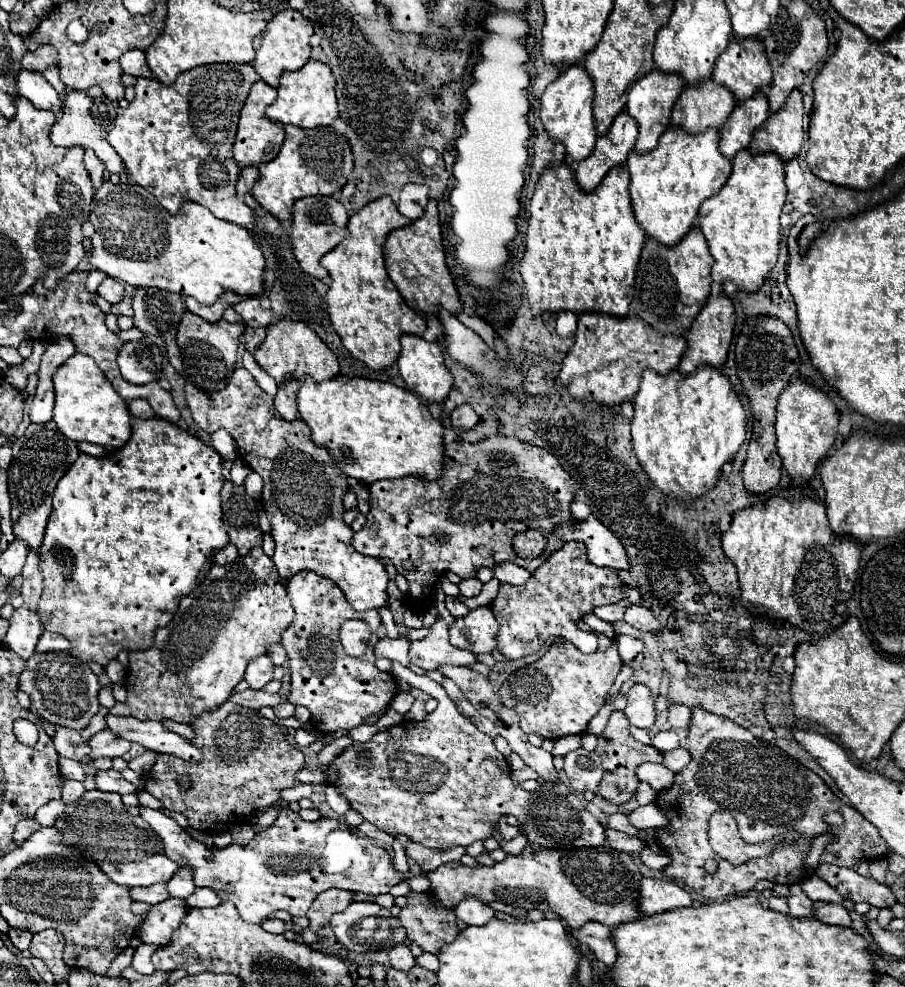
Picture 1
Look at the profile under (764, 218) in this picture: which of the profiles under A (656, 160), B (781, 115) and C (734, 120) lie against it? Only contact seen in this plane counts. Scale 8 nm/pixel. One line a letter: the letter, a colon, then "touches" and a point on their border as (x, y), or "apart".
A: touches (716, 192)
B: touches (769, 152)
C: touches (739, 151)

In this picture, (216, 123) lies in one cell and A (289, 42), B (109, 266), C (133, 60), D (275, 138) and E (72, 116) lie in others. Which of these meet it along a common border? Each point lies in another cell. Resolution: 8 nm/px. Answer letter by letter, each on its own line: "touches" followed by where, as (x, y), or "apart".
A: touches (255, 71)
B: touches (193, 202)
C: touches (144, 77)
D: touches (238, 124)
E: touches (112, 146)

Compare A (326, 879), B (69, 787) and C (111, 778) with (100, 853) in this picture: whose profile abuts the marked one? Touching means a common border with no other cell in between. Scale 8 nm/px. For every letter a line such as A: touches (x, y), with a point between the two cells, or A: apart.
A: touches (160, 839)
B: touches (77, 800)
C: touches (109, 791)

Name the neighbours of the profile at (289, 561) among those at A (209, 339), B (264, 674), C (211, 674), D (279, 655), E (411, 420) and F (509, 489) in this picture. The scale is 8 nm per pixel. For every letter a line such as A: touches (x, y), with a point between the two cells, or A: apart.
A: touches (218, 390)
B: apart
C: touches (276, 570)
D: apart
E: touches (324, 447)
F: touches (357, 550)

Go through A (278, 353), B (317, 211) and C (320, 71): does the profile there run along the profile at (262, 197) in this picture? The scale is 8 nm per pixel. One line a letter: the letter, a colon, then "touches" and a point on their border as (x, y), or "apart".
A: apart
B: touches (305, 197)
C: touches (307, 128)

